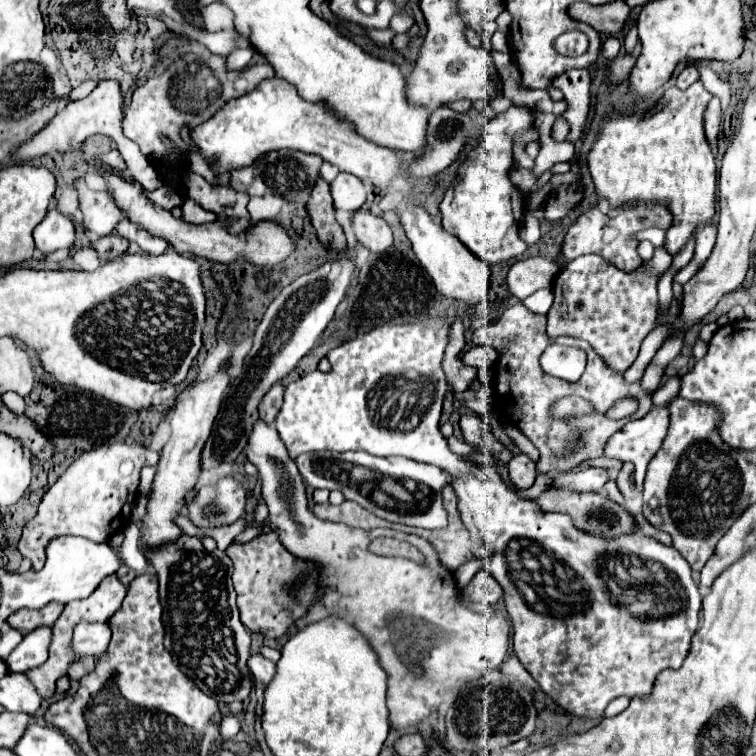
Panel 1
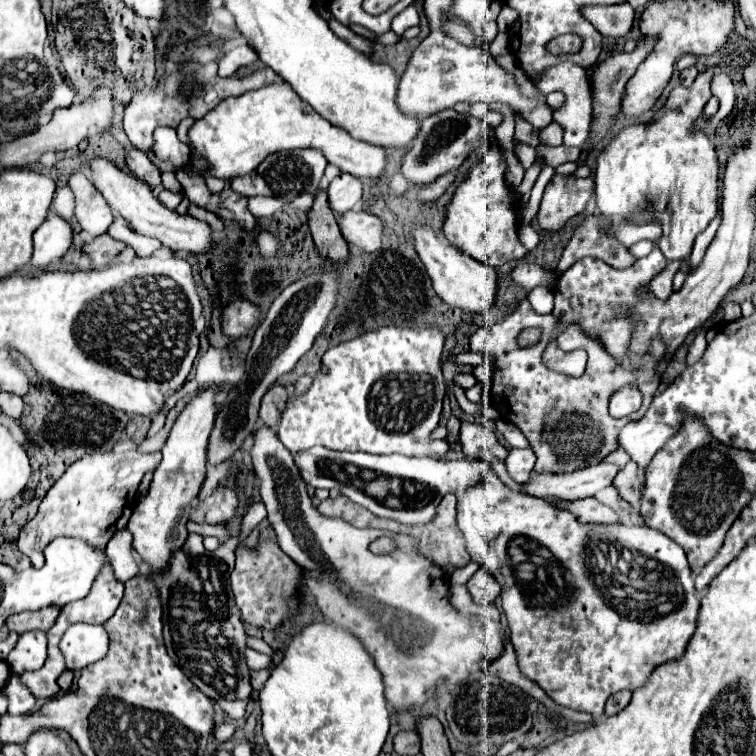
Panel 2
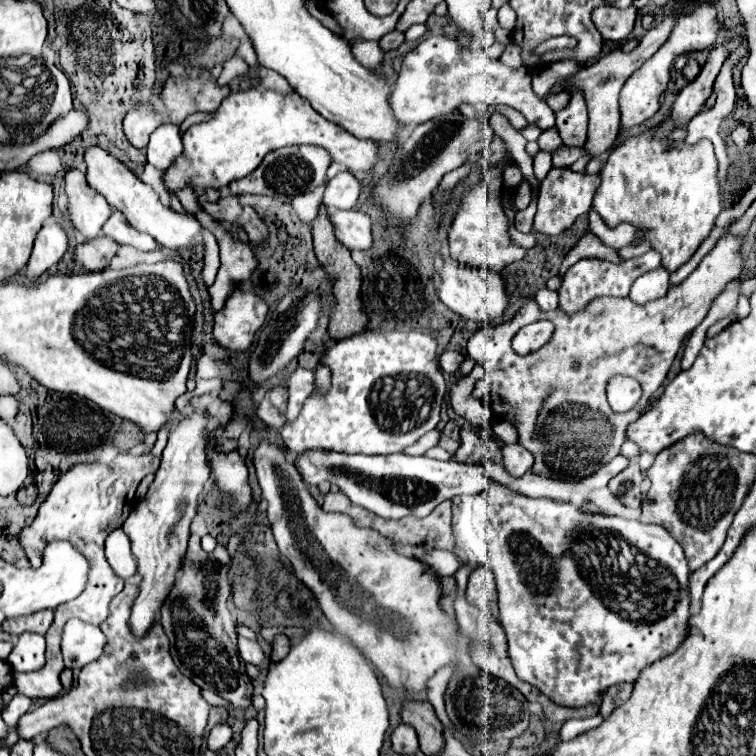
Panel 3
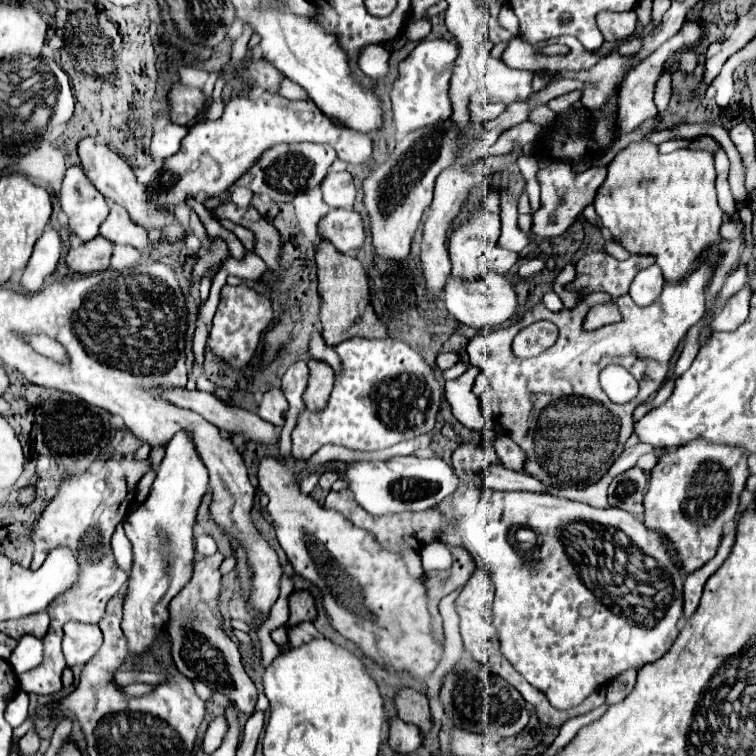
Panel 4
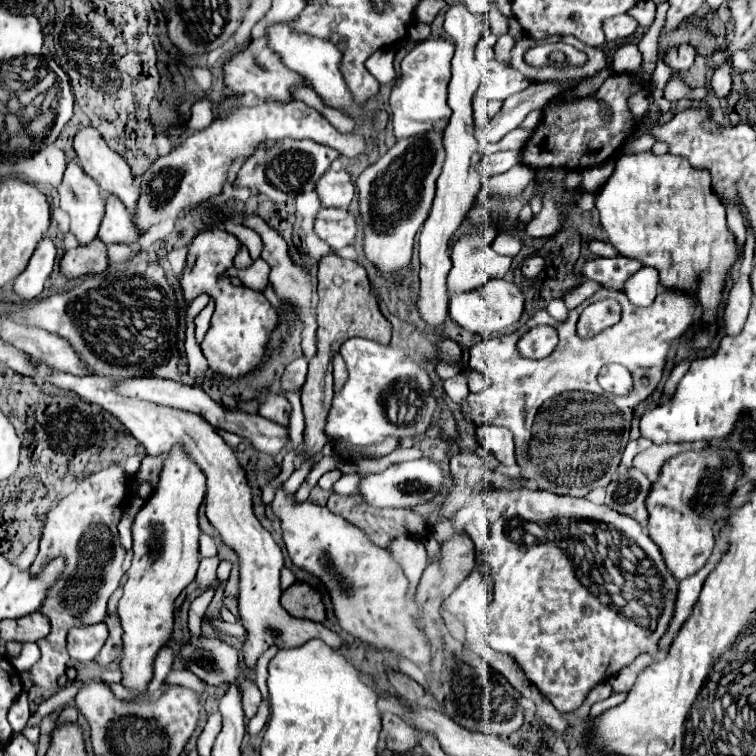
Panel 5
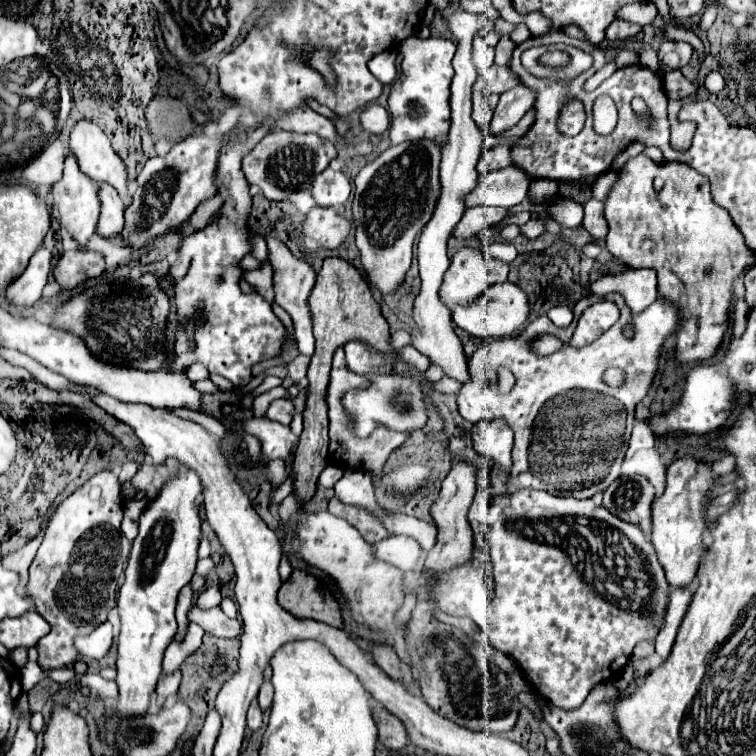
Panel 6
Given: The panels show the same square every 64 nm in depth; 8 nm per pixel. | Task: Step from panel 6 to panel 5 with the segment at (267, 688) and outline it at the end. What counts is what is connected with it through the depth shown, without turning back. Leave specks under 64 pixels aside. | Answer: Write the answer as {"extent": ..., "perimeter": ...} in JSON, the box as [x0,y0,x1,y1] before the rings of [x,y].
{"extent":[248,700,270,736],"perimeter":[[[262,700],[262,704],[260,704],[260,708],[258,708],[258,714],[248,722],[248,732],[254,736],[254,734],[258,734],[262,728],[264,728],[264,724],[266,724],[266,720],[268,720],[268,714],[270,714],[270,704],[268,704],[268,700]]]}

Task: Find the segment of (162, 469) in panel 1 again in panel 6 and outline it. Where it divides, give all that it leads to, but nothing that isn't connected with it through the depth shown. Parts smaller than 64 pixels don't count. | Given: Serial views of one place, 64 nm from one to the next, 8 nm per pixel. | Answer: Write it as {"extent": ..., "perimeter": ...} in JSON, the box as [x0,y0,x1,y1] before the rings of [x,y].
{"extent":[116,468,202,718],"perimeter":[[[180,468],[180,474],[166,482],[158,498],[150,502],[146,512],[140,516],[140,532],[132,544],[126,578],[120,586],[118,598],[122,626],[116,640],[116,716],[120,718],[146,716],[150,696],[156,688],[158,678],[162,676],[164,650],[176,634],[176,596],[182,586],[190,584],[190,578],[196,570],[196,550],[200,540],[196,500],[200,492],[202,484],[198,474],[190,468]]]}

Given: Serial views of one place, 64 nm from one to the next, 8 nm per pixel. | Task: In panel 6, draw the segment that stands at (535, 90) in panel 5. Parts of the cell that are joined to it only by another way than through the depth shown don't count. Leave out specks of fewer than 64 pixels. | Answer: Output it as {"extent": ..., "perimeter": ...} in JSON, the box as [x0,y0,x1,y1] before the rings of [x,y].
{"extent":[492,86,534,136],"perimeter":[[[516,86],[500,96],[500,102],[494,110],[492,132],[494,136],[512,128],[534,104],[534,92],[526,86]]]}

